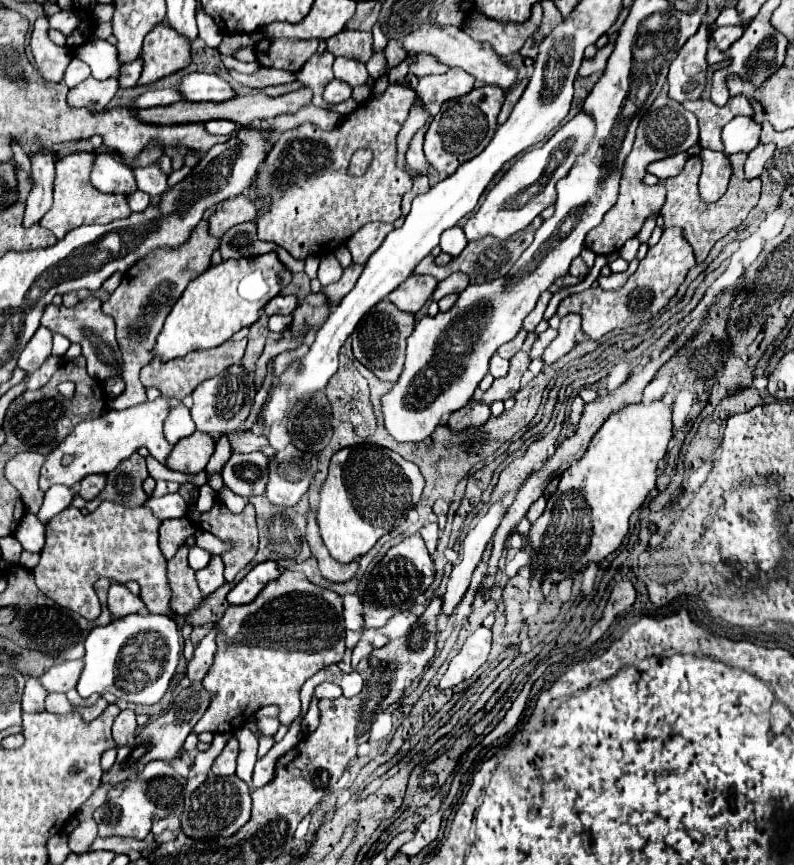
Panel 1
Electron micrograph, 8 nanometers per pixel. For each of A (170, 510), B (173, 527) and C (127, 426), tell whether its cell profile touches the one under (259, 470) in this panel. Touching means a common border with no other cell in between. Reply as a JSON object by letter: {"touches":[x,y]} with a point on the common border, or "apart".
{"A":"apart","B":"apart","C":"apart"}

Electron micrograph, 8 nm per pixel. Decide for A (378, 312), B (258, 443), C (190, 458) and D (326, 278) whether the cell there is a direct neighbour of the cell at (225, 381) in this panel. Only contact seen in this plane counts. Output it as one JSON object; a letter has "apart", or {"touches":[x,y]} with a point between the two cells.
{"A":"apart","B":{"touches":[232,431]},"C":{"touches":[206,433]},"D":"apart"}

